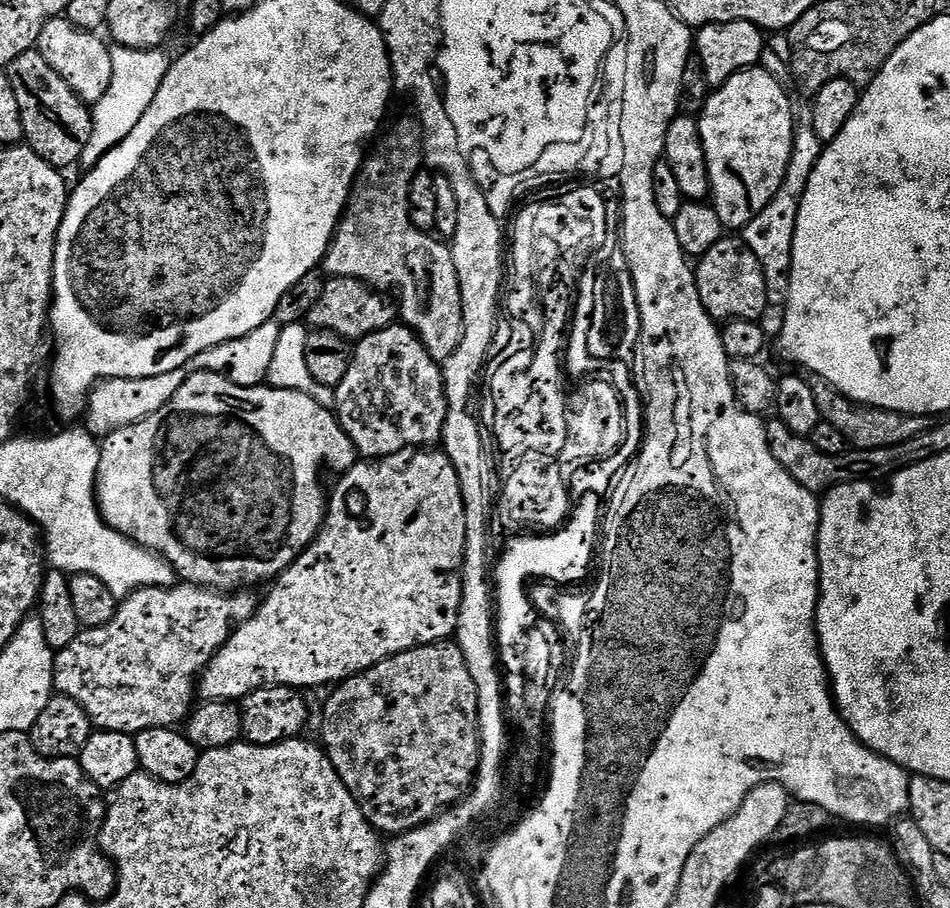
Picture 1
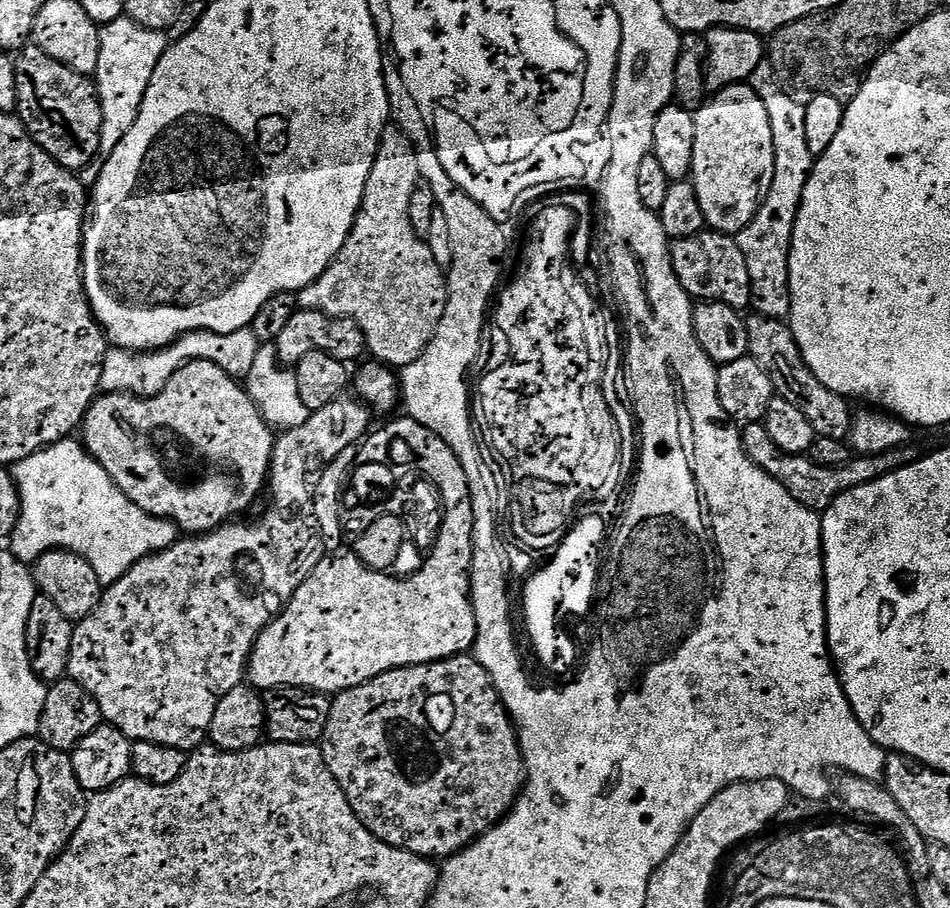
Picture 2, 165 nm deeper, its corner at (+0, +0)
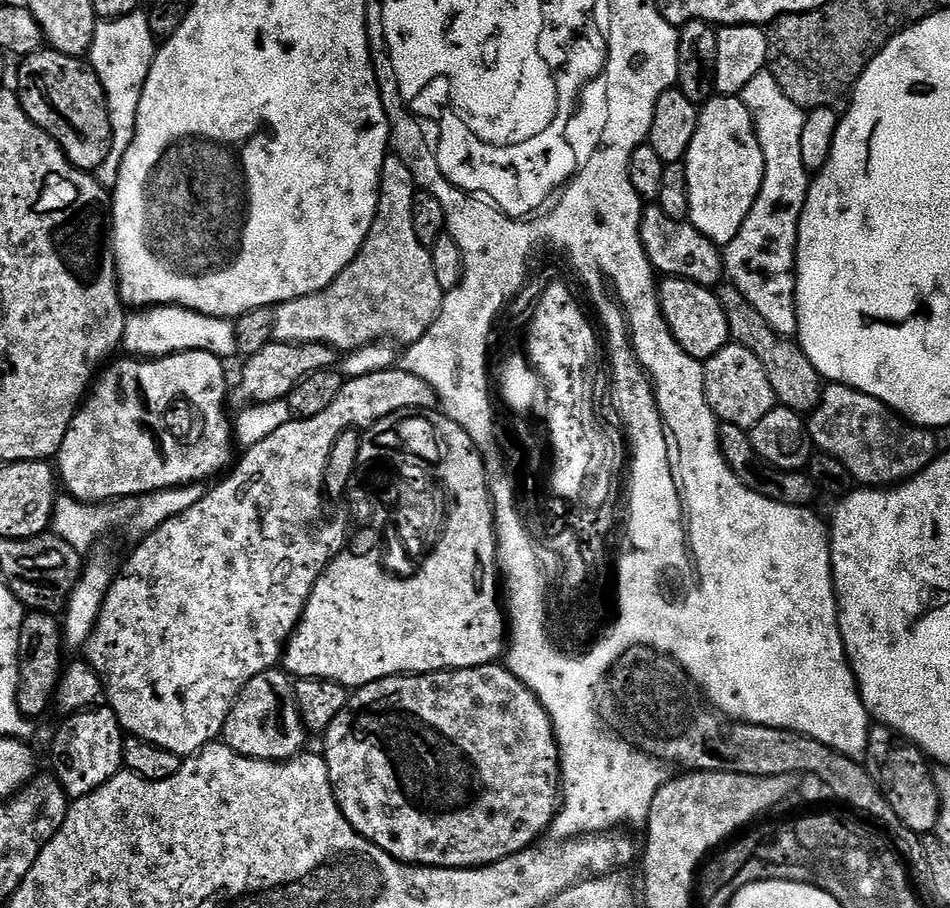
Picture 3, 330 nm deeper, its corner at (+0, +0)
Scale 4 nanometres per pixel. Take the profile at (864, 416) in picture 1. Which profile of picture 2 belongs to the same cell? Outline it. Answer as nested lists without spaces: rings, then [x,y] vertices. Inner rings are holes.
[[[759,314],[749,315],[747,321],[748,333],[752,336],[748,347],[752,359],[757,360],[771,374],[779,387],[781,384],[785,388],[781,389],[811,418],[817,433],[820,436],[831,436],[839,433],[839,428],[847,429],[854,419],[853,413],[848,413],[849,401],[830,390],[812,373],[810,366],[800,355],[800,347],[791,327],[783,320],[770,320]]]

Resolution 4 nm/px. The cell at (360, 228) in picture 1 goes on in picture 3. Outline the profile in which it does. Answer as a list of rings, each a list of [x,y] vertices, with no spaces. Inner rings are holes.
[[[395,154],[384,159],[380,175],[380,197],[374,222],[370,226],[370,234],[360,247],[360,252],[326,286],[322,291],[302,298],[287,300],[284,304],[275,305],[273,311],[273,337],[282,344],[327,344],[341,353],[355,352],[357,348],[365,348],[367,344],[377,342],[393,342],[397,340],[403,346],[411,346],[418,342],[430,330],[436,315],[444,304],[445,293],[438,286],[438,277],[434,274],[434,262],[429,249],[418,242],[418,234],[414,234],[414,198],[417,194],[416,183],[406,170],[406,162],[402,162]]]

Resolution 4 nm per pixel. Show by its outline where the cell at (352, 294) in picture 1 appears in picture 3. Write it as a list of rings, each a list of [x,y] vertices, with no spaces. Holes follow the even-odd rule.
[[[268,343],[267,346],[243,361],[244,369],[240,372],[240,385],[235,385],[234,396],[240,402],[248,404],[269,404],[275,400],[283,400],[294,390],[299,380],[311,372],[332,370],[338,364],[338,352],[327,344],[282,344]]]

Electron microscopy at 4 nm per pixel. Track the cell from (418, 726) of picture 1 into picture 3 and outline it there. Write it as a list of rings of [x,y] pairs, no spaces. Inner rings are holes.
[[[497,662],[495,664],[483,664],[477,668],[453,668],[447,672],[421,672],[407,676],[391,676],[385,680],[370,682],[366,686],[355,689],[349,695],[348,705],[340,711],[338,718],[334,718],[334,722],[330,722],[328,731],[323,733],[324,749],[322,749],[322,755],[328,764],[328,777],[332,783],[332,792],[336,795],[340,812],[346,818],[346,822],[350,822],[350,826],[359,836],[366,837],[370,843],[381,848],[386,854],[390,854],[401,864],[415,864],[425,868],[482,868],[499,860],[505,860],[507,856],[525,852],[526,849],[533,847],[539,841],[536,839],[547,828],[549,831],[553,827],[554,817],[558,811],[557,785],[560,784],[560,759],[556,746],[556,736],[552,733],[552,720],[548,717],[548,709],[540,705],[540,697],[536,695],[535,691],[531,687],[527,688],[514,673],[507,672],[502,665],[503,663]]]

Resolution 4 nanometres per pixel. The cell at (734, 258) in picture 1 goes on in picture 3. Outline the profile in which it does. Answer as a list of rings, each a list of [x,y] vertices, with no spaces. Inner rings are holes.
[[[659,206],[643,209],[640,218],[640,241],[653,269],[665,277],[689,280],[711,289],[715,289],[725,279],[724,258],[718,245],[701,234],[692,223],[677,222],[667,216]]]

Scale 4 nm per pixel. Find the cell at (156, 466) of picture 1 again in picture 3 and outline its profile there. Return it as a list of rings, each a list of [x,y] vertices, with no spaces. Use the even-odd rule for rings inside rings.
[[[176,352],[172,356],[159,358],[123,359],[117,364],[109,363],[103,369],[102,375],[95,381],[91,391],[87,393],[79,412],[76,413],[76,417],[66,430],[66,438],[58,453],[58,461],[60,460],[58,476],[63,487],[64,484],[68,487],[65,488],[67,495],[73,496],[81,504],[97,505],[111,501],[113,498],[139,498],[149,492],[161,492],[164,488],[182,488],[185,484],[208,482],[211,476],[219,477],[229,467],[228,459],[232,456],[232,448],[234,449],[234,428],[230,423],[230,416],[228,420],[227,414],[224,413],[224,395],[227,392],[229,395],[230,392],[230,384],[228,388],[228,380],[224,377],[225,361],[209,352]]]

